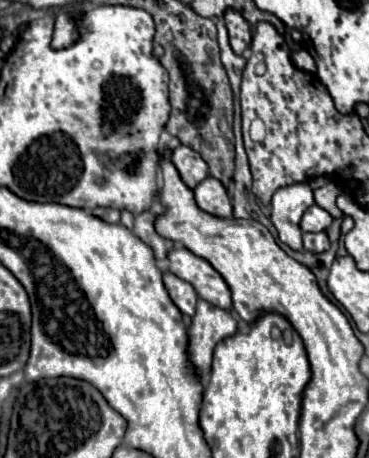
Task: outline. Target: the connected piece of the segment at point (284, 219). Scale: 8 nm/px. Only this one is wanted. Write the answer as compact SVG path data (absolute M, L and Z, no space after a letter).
M307 182L283 186L271 198L271 222L277 228L281 242L293 250L303 250L299 222L303 212L313 204L313 190Z

